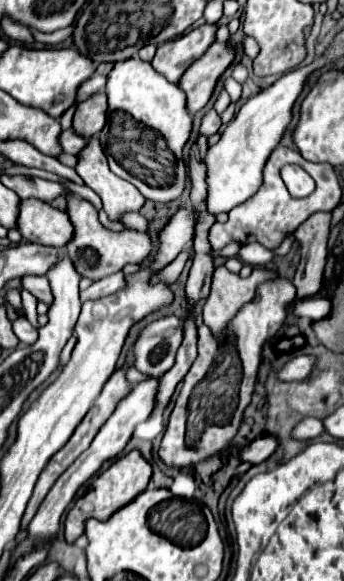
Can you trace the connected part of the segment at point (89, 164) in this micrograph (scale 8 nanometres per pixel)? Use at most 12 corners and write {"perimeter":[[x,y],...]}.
{"perimeter":[[97,137],[77,175],[103,199],[109,219],[139,211],[145,197],[111,173]]}

